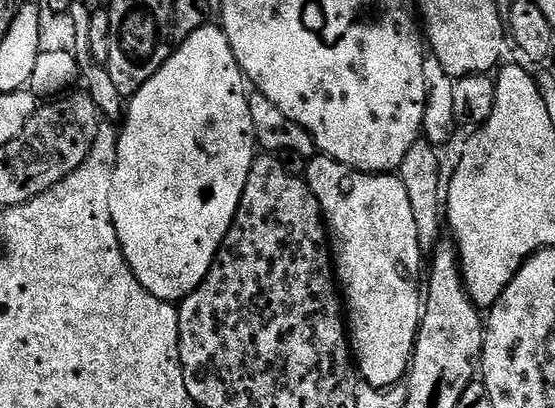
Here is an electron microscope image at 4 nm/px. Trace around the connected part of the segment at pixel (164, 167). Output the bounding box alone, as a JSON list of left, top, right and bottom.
[110,23,258,303]

